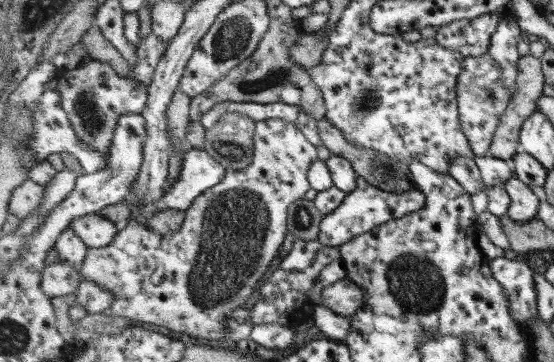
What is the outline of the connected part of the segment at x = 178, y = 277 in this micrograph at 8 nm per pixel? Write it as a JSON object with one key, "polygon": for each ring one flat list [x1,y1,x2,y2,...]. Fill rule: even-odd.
{"polygon":[[266,119,265,121,256,122,256,132,254,137,254,158,251,165,243,170,226,170,226,178,217,186,210,187,205,194,195,201,194,206,186,210,186,220,182,223,179,231,170,233,169,235,161,235,151,228,143,226,139,221,128,220,121,225,121,230,115,237,114,242,109,247,101,249,90,248,85,256,83,267,80,267,80,273,83,276,82,281,97,282,104,290,111,292,116,300,110,307,113,316,125,317,130,322,137,321,137,323,154,323,162,325,165,328,176,331,177,333,184,333,191,337,200,337,213,341,226,339,226,319,230,317,230,313,239,310,239,307,247,301,247,297,251,293,255,293,255,285,261,281,261,277,267,273,269,265,273,263,273,259,279,259,277,253,281,251,285,239,290,232,287,229,287,220,291,205,298,199,303,199,305,193,311,189,309,171,314,161,317,161,316,145,311,143,302,131,302,128,297,127,293,123,289,123,285,119]]}

